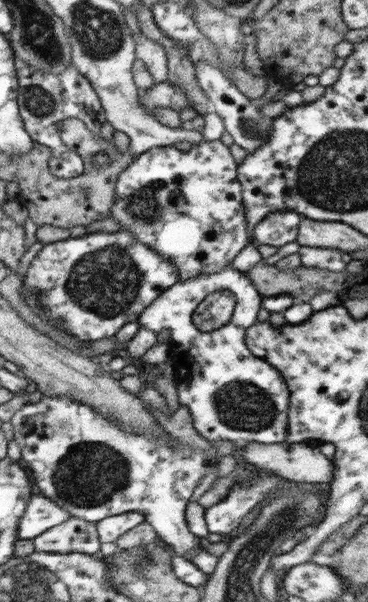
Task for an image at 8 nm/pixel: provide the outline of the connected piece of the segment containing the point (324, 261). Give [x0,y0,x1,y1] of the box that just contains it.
[297,247,350,272]

